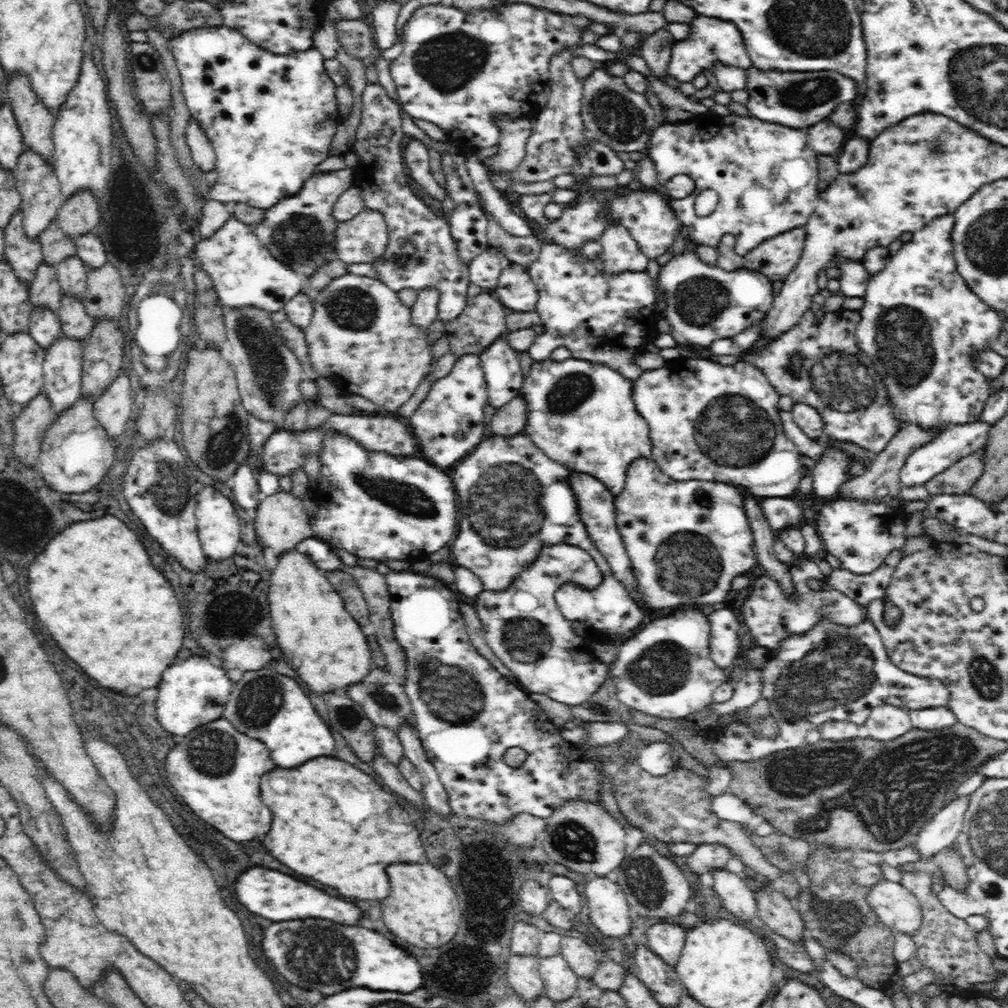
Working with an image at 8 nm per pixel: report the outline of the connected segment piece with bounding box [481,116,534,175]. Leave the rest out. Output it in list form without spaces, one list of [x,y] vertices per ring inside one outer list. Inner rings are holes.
[[[506,116],[496,120],[496,126],[500,129],[500,140],[498,142],[500,149],[497,154],[487,157],[481,162],[486,167],[488,174],[515,174],[518,165],[524,160],[533,121],[533,117],[510,120]]]

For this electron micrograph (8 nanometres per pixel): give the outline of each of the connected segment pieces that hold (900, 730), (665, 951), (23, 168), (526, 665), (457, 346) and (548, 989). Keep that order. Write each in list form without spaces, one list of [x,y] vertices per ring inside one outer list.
[[[887,703],[872,710],[862,726],[865,736],[882,741],[898,738],[913,729],[911,718],[903,709]]]
[[[668,920],[652,925],[644,934],[649,949],[675,967],[685,943],[687,928],[670,924]]]
[[[24,147],[17,165],[13,171],[16,186],[21,196],[20,210],[25,212],[23,226],[25,233],[30,237],[38,237],[54,218],[57,218],[65,197],[62,196],[61,186],[57,175],[53,172],[52,162],[46,161],[38,151],[32,147]]]
[[[542,543],[537,560],[532,562],[520,575],[516,576],[508,588],[502,590],[482,590],[477,598],[470,601],[478,617],[484,624],[484,636],[492,652],[498,656],[498,662],[504,664],[530,692],[544,694],[568,706],[586,702],[609,676],[609,670],[603,662],[592,662],[586,656],[566,656],[578,652],[580,638],[570,628],[570,622],[562,615],[555,601],[555,592],[561,585],[572,583],[584,589],[594,589],[602,583],[603,575],[593,557],[583,549],[570,543]]]
[[[488,292],[469,297],[462,312],[462,317],[454,320],[454,322],[445,322],[444,335],[448,338],[450,351],[455,353],[457,357],[466,354],[479,356],[491,346],[496,338],[500,338],[504,332],[508,332],[506,328],[506,315],[509,312],[509,309]]]
[[[560,954],[539,958],[539,971],[544,994],[555,1002],[572,998],[577,994],[579,977]]]

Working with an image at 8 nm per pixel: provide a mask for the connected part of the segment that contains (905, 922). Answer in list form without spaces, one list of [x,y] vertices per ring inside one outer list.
[[[882,879],[870,887],[869,903],[880,922],[910,937],[922,926],[918,899],[901,883]]]

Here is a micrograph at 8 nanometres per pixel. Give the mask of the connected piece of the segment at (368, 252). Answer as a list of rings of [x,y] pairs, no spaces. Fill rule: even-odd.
[[[364,208],[354,219],[338,222],[337,258],[346,264],[378,261],[389,239],[385,220],[380,212]]]

